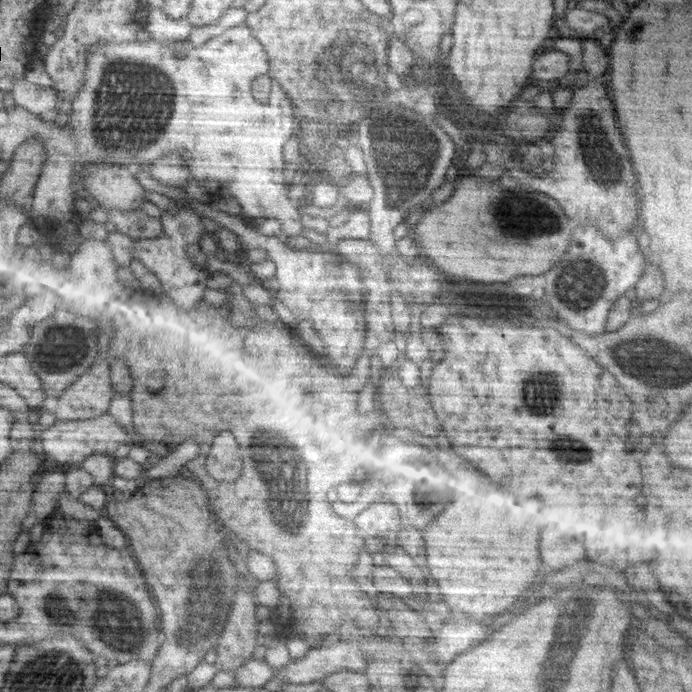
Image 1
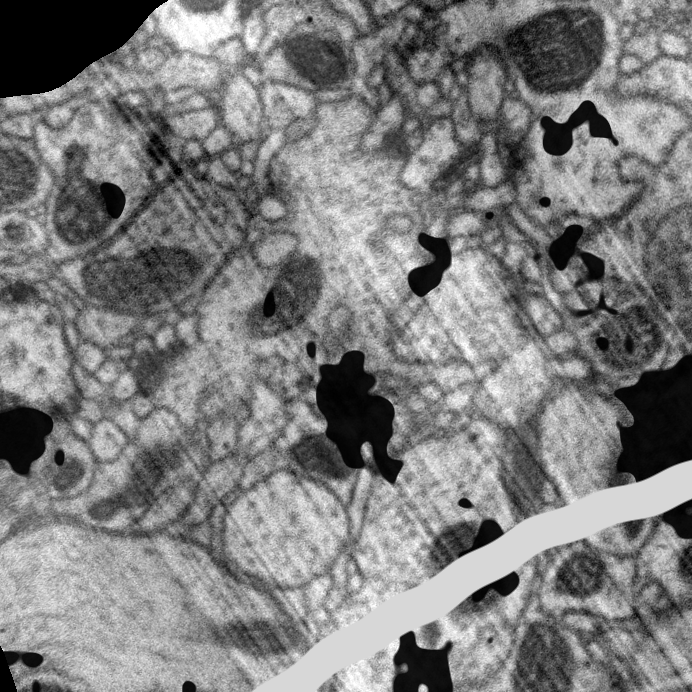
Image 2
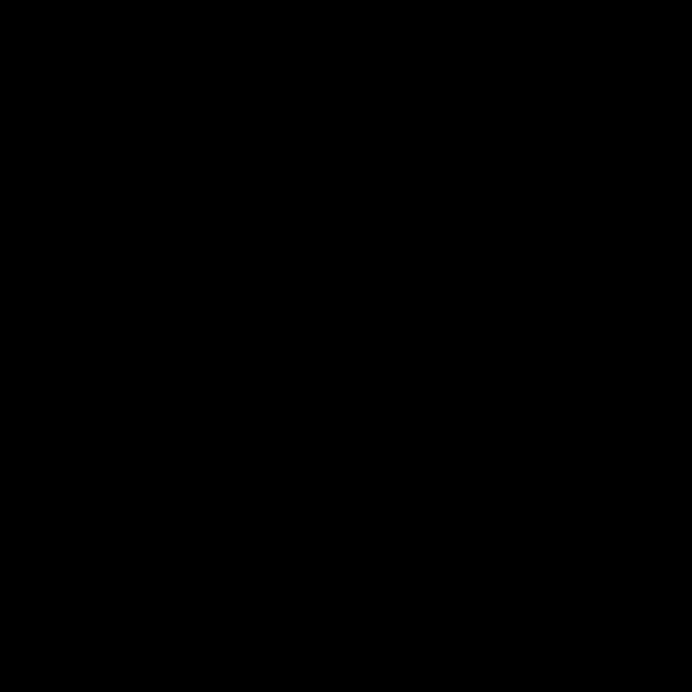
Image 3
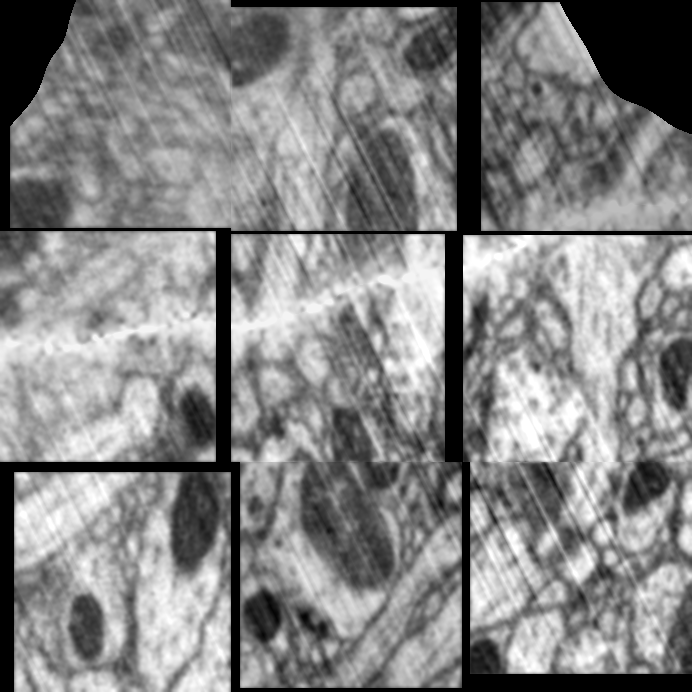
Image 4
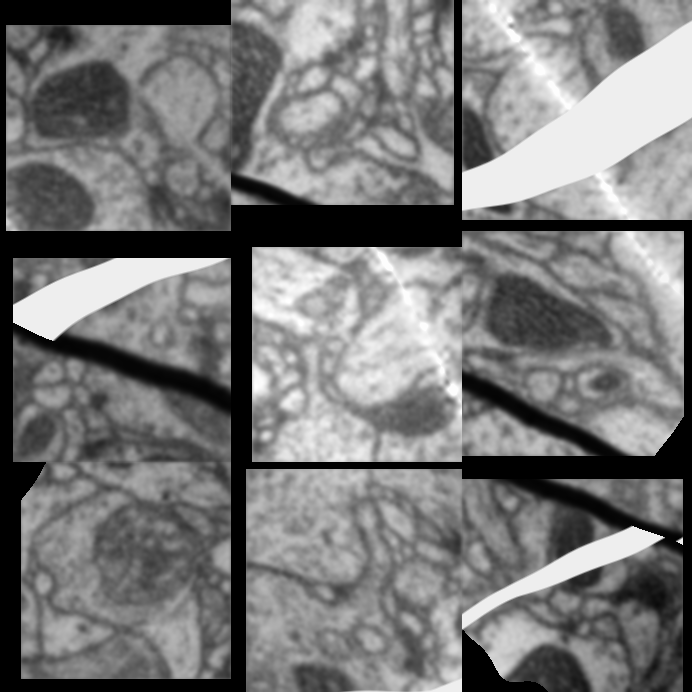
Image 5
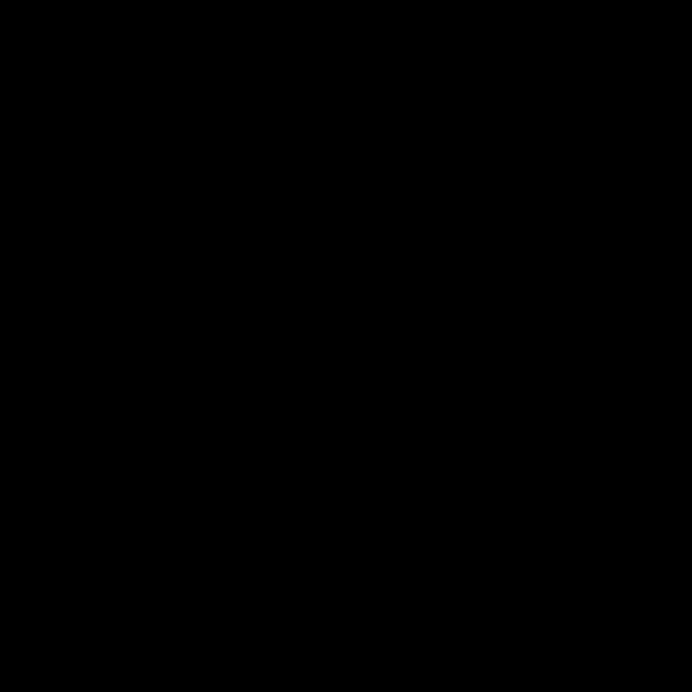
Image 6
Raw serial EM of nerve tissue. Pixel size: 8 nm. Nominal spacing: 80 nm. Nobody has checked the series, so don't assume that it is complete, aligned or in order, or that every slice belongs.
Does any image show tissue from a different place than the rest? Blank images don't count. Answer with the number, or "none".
4

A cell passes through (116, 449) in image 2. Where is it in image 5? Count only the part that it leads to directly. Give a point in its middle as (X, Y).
(545, 386)

